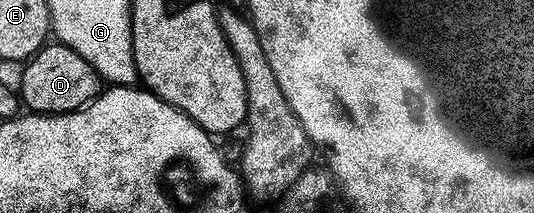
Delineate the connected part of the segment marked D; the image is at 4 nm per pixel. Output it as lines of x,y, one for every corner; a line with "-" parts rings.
48,45
43,51
38,52
35,59
31,60
23,68
24,80
18,86
19,94
22,96
22,103
29,112
37,115
69,115
75,111
81,111
89,103
99,99
102,94
102,80
96,71
78,53
63,45

